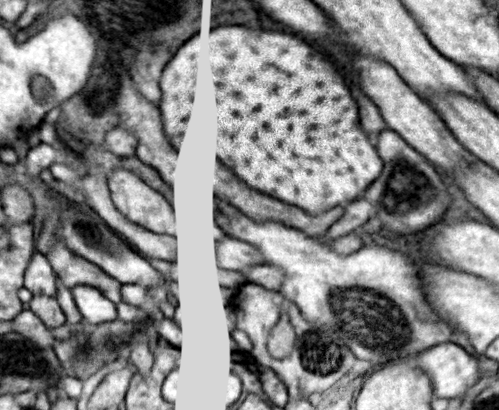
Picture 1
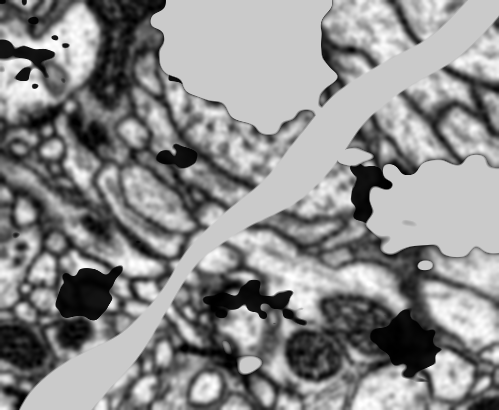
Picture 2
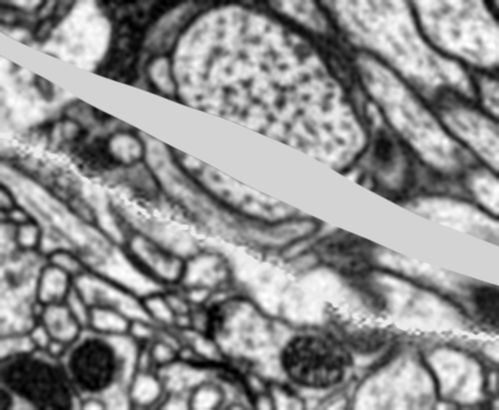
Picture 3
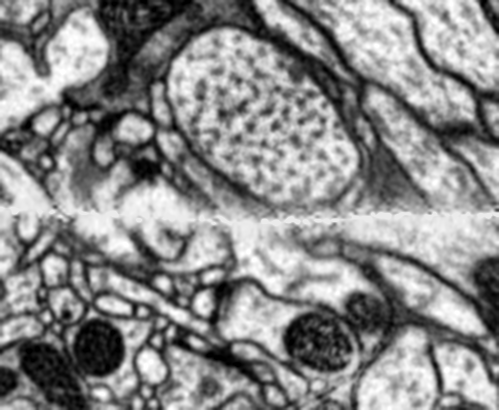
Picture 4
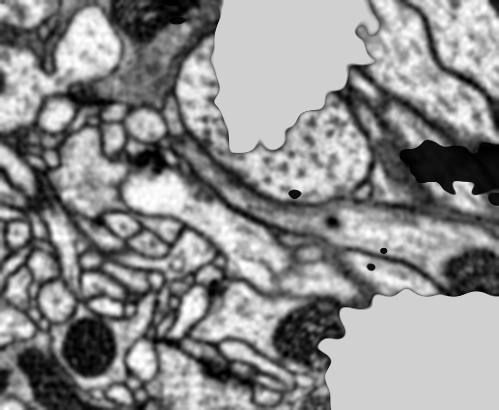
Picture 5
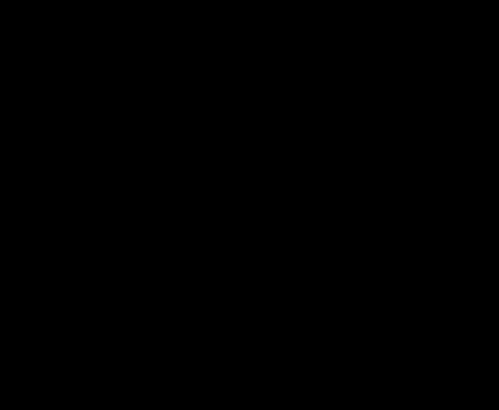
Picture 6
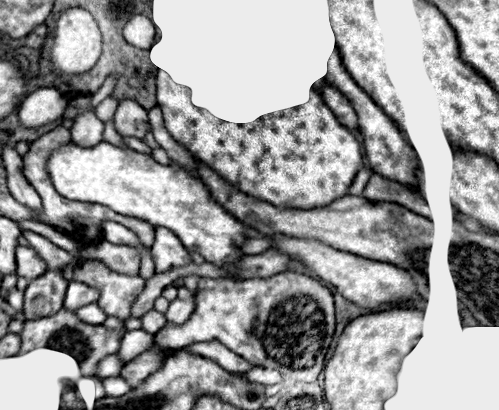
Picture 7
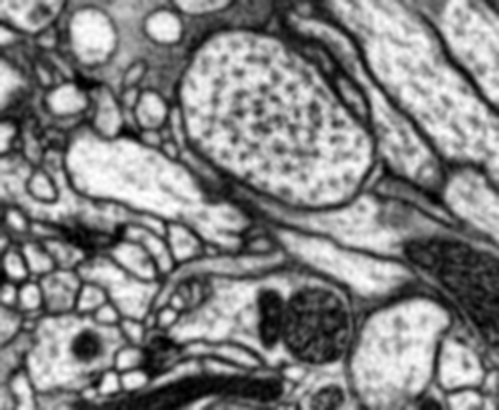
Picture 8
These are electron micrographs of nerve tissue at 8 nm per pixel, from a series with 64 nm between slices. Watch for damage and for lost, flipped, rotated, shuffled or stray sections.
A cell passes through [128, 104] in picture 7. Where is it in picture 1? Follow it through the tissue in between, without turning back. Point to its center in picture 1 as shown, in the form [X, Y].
[120, 144]

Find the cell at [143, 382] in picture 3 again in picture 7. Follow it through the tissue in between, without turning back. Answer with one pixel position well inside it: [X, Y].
[134, 343]

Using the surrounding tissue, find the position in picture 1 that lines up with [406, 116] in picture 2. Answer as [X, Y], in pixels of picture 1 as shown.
[412, 107]

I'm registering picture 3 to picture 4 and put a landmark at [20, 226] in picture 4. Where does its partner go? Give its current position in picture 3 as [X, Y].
[17, 240]

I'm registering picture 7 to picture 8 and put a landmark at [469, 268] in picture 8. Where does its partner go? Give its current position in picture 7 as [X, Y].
[477, 267]

